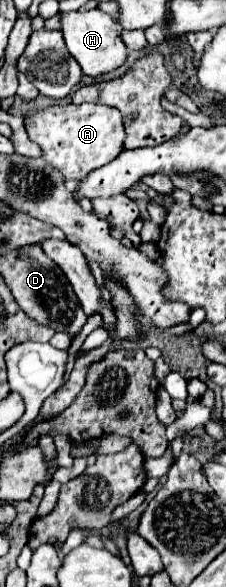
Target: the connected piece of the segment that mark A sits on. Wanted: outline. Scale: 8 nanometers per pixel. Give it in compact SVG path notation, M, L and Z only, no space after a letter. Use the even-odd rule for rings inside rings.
M75 105L49 107L43 111L31 111L27 119L29 139L43 149L43 159L53 163L67 179L83 179L93 169L99 169L113 161L123 151L125 129L121 123L121 113L105 105Z

